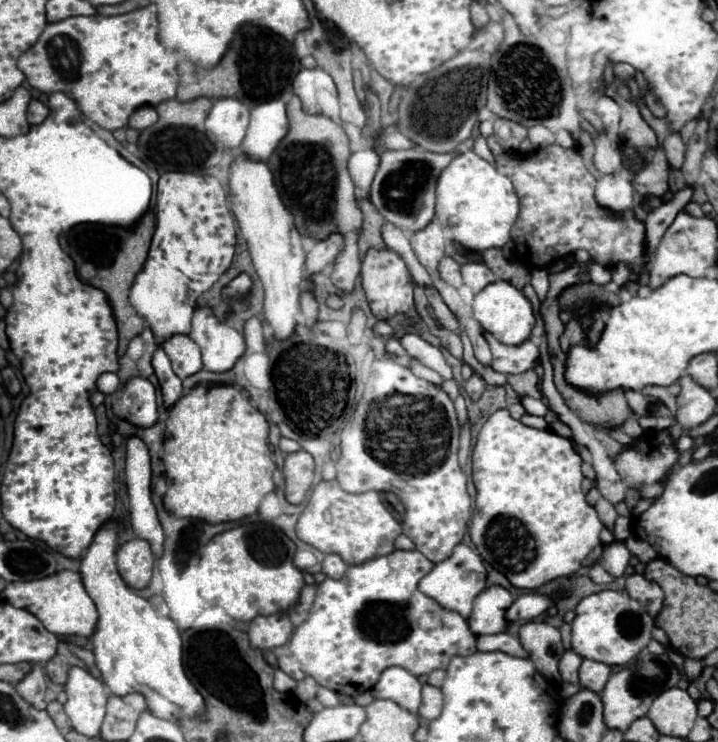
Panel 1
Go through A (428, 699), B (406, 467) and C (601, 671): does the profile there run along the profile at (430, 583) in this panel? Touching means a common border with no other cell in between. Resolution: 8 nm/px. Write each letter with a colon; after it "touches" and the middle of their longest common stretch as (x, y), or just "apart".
A: apart
B: touches (450, 554)
C: apart

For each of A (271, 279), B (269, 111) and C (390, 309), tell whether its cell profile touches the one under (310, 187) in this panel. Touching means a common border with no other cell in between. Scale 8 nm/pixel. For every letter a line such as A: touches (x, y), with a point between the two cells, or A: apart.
A: touches (282, 198)
B: touches (277, 145)
C: touches (360, 265)

